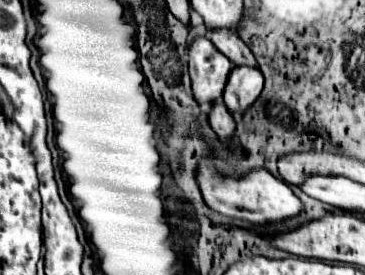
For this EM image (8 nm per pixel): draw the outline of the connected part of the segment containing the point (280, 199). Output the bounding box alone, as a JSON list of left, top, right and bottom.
[197,157,303,225]

